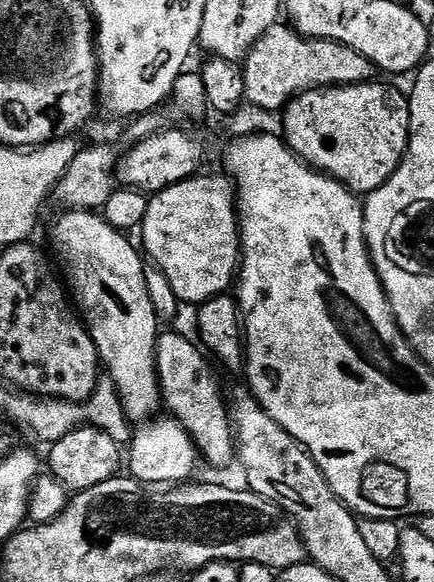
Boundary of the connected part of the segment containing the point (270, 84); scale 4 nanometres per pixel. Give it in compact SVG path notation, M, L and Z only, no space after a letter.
M277 24L271 26L258 41L252 45L248 57L242 63L244 72L244 100L250 107L257 106L260 110L283 111L289 101L307 90L319 90L326 86L353 86L363 82L371 82L377 77L378 71L362 52L354 52L352 46L347 46L325 38L305 38L293 30L291 25Z

